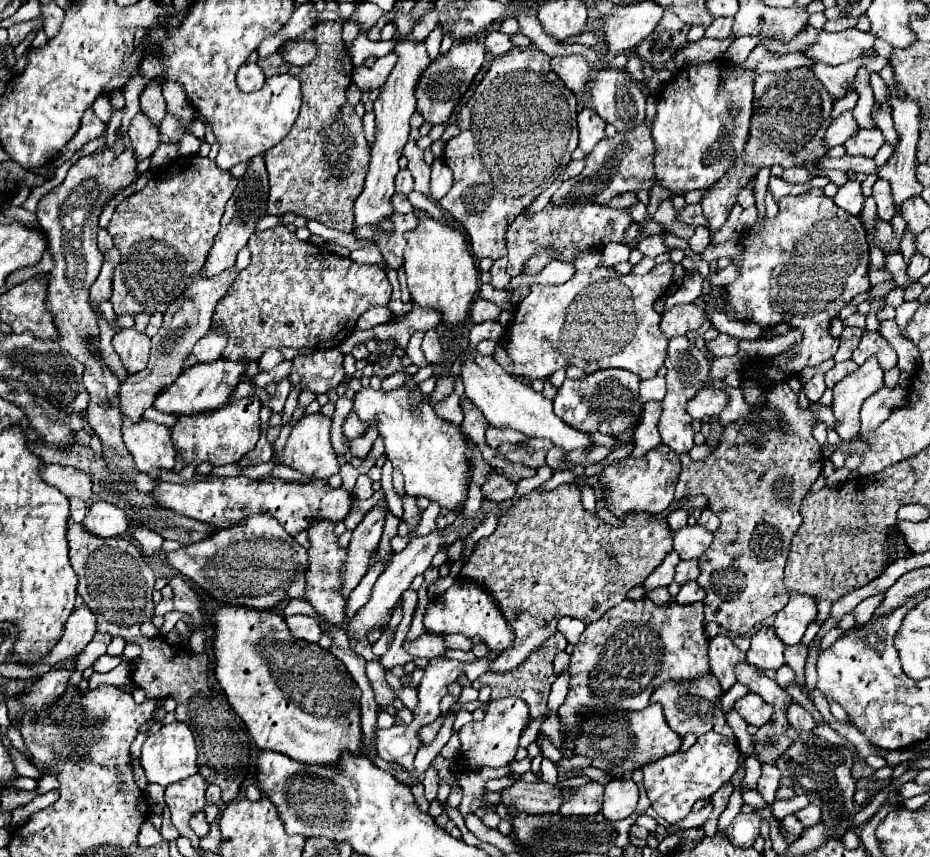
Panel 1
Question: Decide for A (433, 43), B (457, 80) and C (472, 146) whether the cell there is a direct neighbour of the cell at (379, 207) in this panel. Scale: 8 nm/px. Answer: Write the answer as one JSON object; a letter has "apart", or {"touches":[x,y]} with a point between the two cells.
{"A":{"touches":[426,52]},"B":{"touches":[418,84]},"C":"apart"}

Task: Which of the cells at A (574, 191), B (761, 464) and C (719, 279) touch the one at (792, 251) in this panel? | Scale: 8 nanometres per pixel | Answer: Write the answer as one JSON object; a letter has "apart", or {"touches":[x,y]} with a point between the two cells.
{"A":"apart","B":{"touches":[775,383]},"C":{"touches":[737,277]}}

